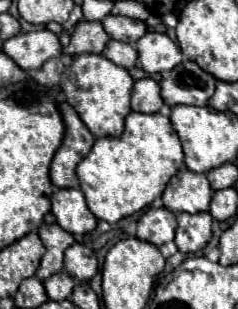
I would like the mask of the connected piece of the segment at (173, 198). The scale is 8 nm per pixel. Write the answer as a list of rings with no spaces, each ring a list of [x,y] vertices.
[[[179,171],[163,193],[163,205],[171,213],[201,213],[209,209],[213,191],[203,173]]]

